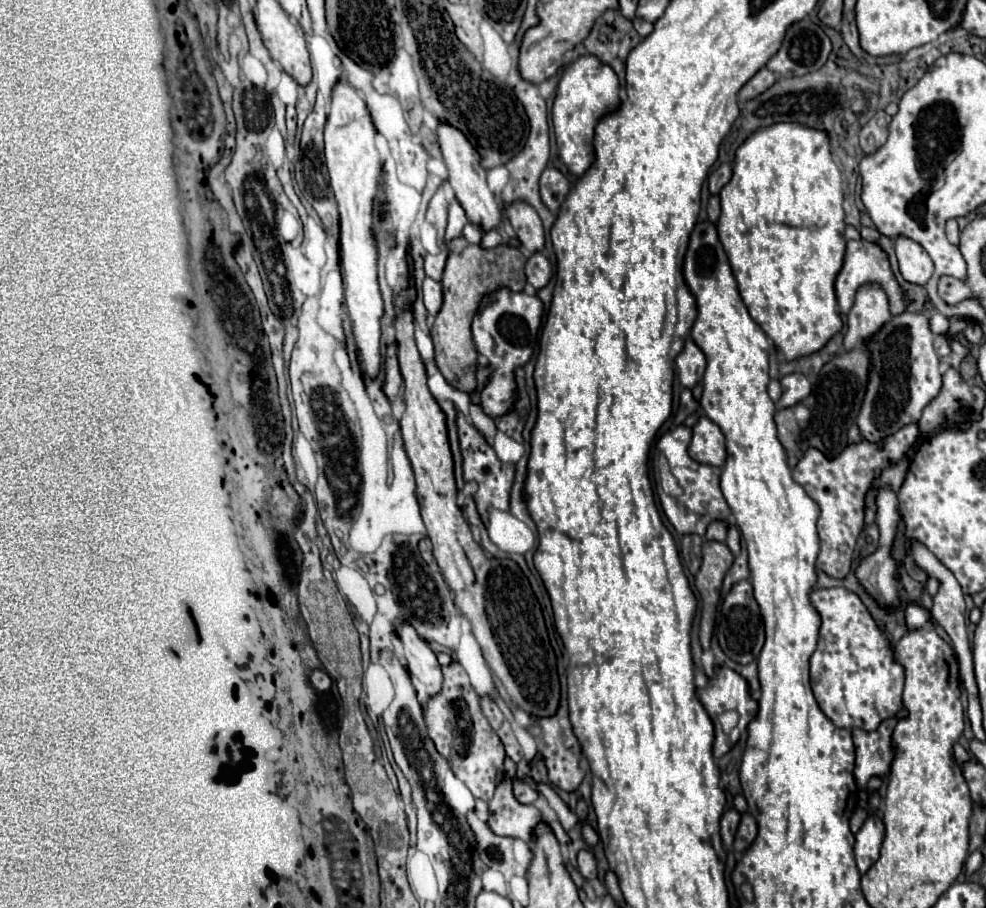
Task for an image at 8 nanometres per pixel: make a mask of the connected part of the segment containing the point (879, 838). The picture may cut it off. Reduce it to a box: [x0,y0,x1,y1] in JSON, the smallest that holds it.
[855,816,885,874]

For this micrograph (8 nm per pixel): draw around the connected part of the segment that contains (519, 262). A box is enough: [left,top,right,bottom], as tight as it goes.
[431,236,525,394]

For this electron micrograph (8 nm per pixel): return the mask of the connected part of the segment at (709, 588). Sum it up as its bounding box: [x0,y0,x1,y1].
[695,542,733,650]

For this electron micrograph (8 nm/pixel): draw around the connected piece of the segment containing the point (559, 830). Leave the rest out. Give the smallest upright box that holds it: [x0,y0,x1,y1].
[487,778,570,846]

